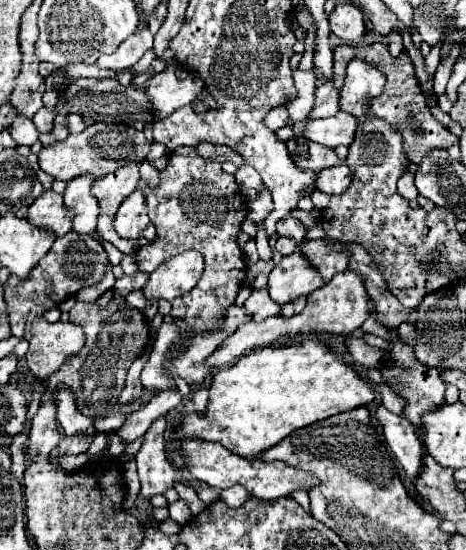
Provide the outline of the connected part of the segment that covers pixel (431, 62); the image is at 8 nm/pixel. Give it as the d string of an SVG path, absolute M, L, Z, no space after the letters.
M442 36L440 42L438 42L436 46L432 46L432 50L430 50L428 56L426 56L426 68L428 68L430 74L436 72L436 66L438 66L438 62L440 62L440 50L442 50L442 44L444 44L444 42L446 42L446 36Z

